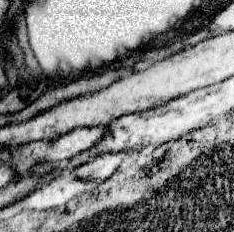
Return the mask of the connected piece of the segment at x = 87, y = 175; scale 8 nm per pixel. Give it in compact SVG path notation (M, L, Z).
M106 153L106 155L98 155L92 161L88 161L86 165L76 167L74 175L78 179L84 181L94 181L94 183L102 183L106 181L120 165L120 161L126 157L128 153Z

